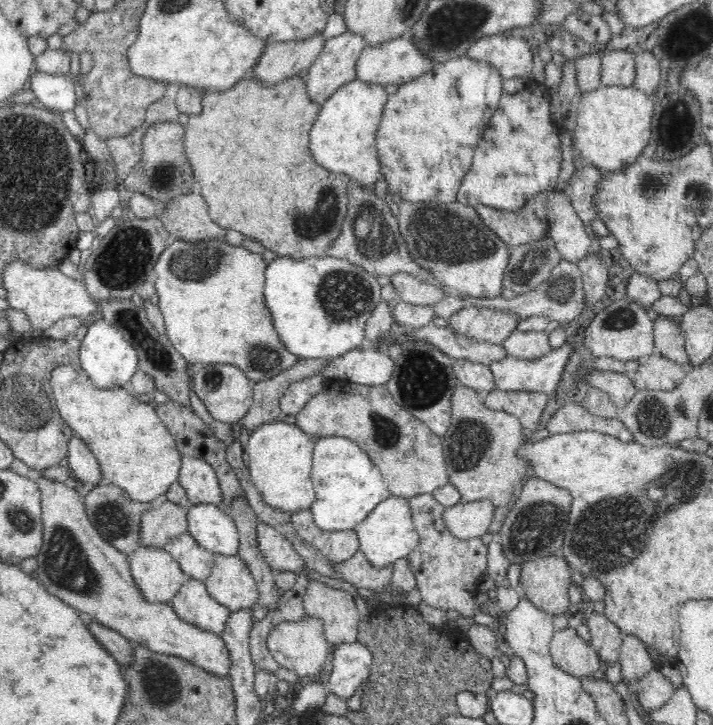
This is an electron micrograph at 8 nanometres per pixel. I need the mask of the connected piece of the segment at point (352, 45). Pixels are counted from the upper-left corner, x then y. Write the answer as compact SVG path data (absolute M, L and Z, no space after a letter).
M348 30L344 32L344 34L340 34L340 36L325 38L324 48L322 52L318 54L314 64L310 66L305 78L310 99L322 104L322 102L326 102L336 90L357 80L356 62L358 62L358 56L360 56L362 50L367 46L366 39L364 39L362 35L352 33Z

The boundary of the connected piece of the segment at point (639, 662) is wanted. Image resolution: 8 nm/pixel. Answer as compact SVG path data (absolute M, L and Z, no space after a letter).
M624 635L618 658L621 664L621 676L631 685L638 684L648 672L655 670L654 662L642 639L636 635Z

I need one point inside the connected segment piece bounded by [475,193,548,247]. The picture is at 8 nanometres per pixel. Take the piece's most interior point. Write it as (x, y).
(528, 223)

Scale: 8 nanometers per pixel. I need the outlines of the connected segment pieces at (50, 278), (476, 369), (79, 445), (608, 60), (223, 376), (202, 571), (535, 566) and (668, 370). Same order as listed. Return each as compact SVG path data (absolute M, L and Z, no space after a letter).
M16 260L7 263L3 276L2 287L7 290L9 306L24 311L33 328L44 331L58 320L68 316L77 316L87 322L92 312L97 310L98 301L88 294L84 281L64 275L57 267L40 269L22 260Z
M460 359L454 362L452 369L456 373L458 384L474 389L480 395L496 389L492 369L488 365Z
M73 435L68 444L68 454L65 466L69 468L70 474L76 476L83 484L101 484L103 478L99 463L90 451L86 442L78 436Z
M621 51L602 52L600 58L600 81L605 86L633 87L636 63L633 54Z
M196 363L191 368L193 370L192 379L194 382L192 382L192 387L194 387L194 393L204 402L210 415L219 422L240 424L253 403L252 380L248 379L238 367L227 364L204 365Z
M190 533L172 537L163 547L188 578L204 581L212 573L214 554L200 546Z
M560 554L550 555L550 558L538 558L526 562L522 566L522 575L519 590L532 601L538 609L554 615L570 614L574 606L568 597L568 588L573 584L572 569Z
M652 352L631 373L637 390L651 393L654 390L670 391L686 376L687 367L664 355Z

